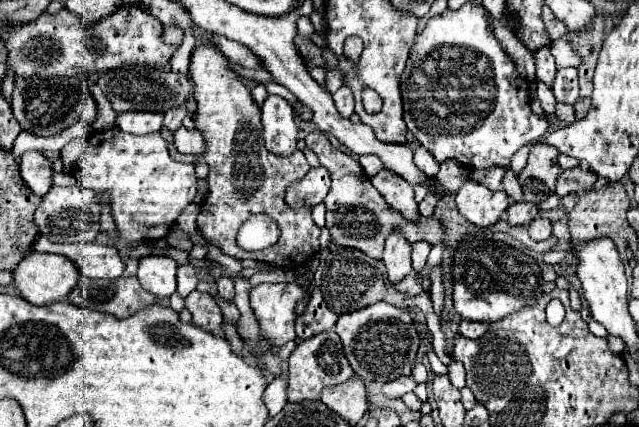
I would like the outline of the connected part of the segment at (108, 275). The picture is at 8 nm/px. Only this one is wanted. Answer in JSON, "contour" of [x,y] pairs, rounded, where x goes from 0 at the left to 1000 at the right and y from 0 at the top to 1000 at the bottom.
{"contour":[[[74,555],[55,564],[55,588],[108,602],[139,653],[183,653],[192,644],[192,607],[183,578],[158,569],[80,569]]]}

